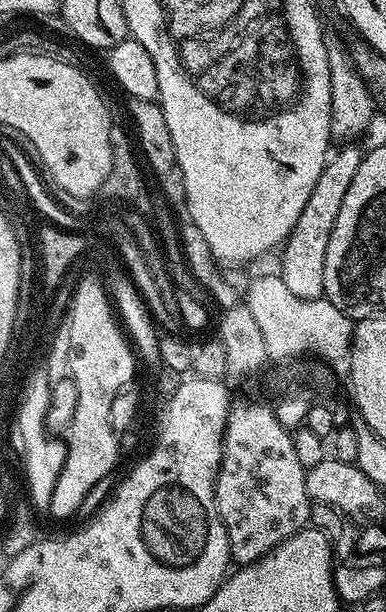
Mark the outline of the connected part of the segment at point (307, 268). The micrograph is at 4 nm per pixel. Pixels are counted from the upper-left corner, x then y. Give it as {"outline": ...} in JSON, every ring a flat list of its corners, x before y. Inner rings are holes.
{"outline":[[355,146,340,147,343,149,336,156,334,153,324,163,321,178,317,178,317,182,311,185,309,202,305,202,305,210,301,210,301,218,297,218,293,230,285,237,285,243,282,245,283,269,281,269,281,275,285,286,289,286,289,291,297,294,297,298,318,300,323,296,325,250,329,250,333,222,337,222,337,214,341,214,341,202,345,202,345,194,349,190,349,186,353,186,357,166,361,166,365,155,364,149,351,147]]}

